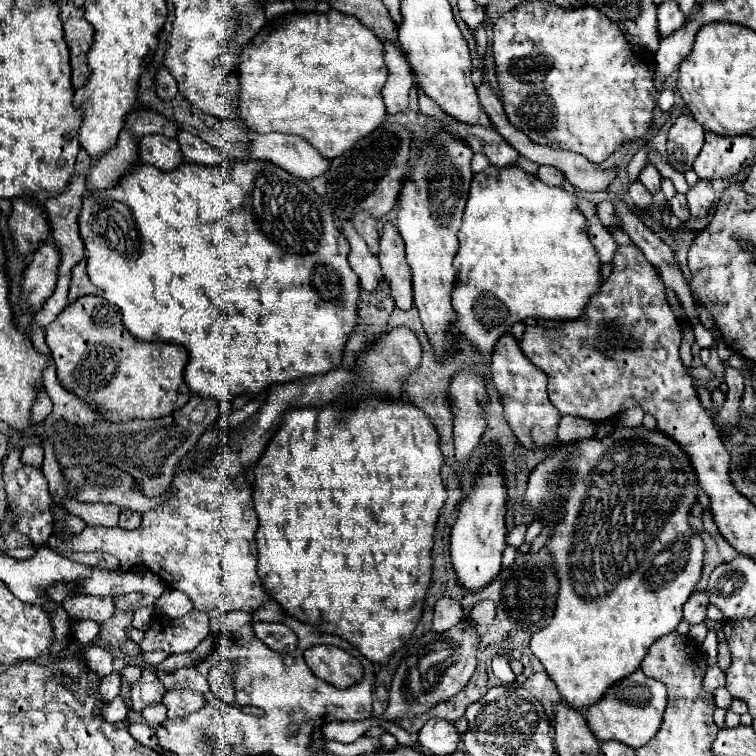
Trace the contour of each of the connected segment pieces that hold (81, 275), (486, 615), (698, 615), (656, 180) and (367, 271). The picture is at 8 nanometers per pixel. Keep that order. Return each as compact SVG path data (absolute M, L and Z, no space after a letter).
M83 258L75 268L73 268L73 278L71 278L71 286L69 286L69 302L75 302L77 298L81 296L87 296L87 294L99 294L103 296L103 292L99 288L95 288L87 276L87 260Z
M485 600L477 604L467 615L470 624L477 625L479 632L487 631L496 614L496 604L492 600Z
M695 590L689 600L685 602L683 606L683 614L685 614L685 620L689 624L699 624L707 618L707 606L709 606L709 594L703 592L703 590Z
M647 162L643 166L643 170L639 172L639 182L643 186L647 186L653 194L657 194L659 192L659 186L661 186L661 174L657 172L657 168L651 162Z
M343 222L341 224L341 234L347 238L351 252L349 252L349 264L353 268L353 272L359 276L361 280L361 288L367 292L377 290L383 272L379 266L379 258L375 254L369 252L365 240L357 234L357 230L353 228L351 222Z

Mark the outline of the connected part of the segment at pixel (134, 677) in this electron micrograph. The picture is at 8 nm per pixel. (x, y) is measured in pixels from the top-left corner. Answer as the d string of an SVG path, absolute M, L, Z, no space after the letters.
M127 664L127 666L123 666L121 676L123 676L123 680L125 680L125 682L135 684L135 682L141 678L141 668L139 668L139 666L135 666L135 664Z

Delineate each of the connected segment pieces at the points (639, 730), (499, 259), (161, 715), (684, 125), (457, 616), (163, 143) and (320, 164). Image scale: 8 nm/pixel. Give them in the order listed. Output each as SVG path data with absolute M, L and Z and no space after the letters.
M637 670L631 676L619 680L617 684L613 684L607 690L603 700L589 706L585 710L585 718L587 718L587 724L589 724L591 732L601 742L617 740L617 742L627 744L627 746L637 750L643 744L647 744L655 736L655 732L659 732L659 726L663 722L665 704L667 704L665 684L661 684L661 682L645 676L641 670Z
M487 166L483 172L473 176L467 208L465 208L465 214L463 214L463 226L461 226L457 236L459 236L459 252L455 256L455 268L457 268L457 278L459 280L457 280L455 290L453 290L453 308L457 312L457 324L455 326L457 326L457 332L463 332L463 336L479 348L479 352L485 360L489 358L489 348L493 348L497 344L497 340L505 334L505 330L511 328L515 322L521 322L525 318L573 320L573 318L583 314L583 308L587 308L587 300L591 300L591 296L595 292L599 292L599 288L601 288L601 266L603 264L599 260L599 254L597 254L595 246L589 240L589 220L579 210L577 200L571 194L567 194L563 188L547 186L539 178L519 170L517 166L505 166L505 168Z
M159 702L159 704L153 704L153 706L147 706L145 710L143 710L143 718L145 718L145 722L149 724L149 726L159 726L165 718L167 718L167 708L165 708L165 704L163 702Z
M681 114L675 120L667 140L667 158L673 170L681 174L691 170L695 158L703 148L703 136L705 136L705 130L701 128L699 122L693 120L693 116Z
M443 596L441 600L437 600L435 604L435 618L433 618L433 630L435 632L443 632L449 630L451 626L459 624L463 616L461 604L459 600L451 598L451 596Z
M161 134L139 138L139 154L143 164L157 166L159 170L165 170L165 172L175 170L177 164L183 164L183 152L177 140Z
M257 134L251 136L251 158L273 162L275 166L299 176L301 180L311 180L327 172L329 162L311 146L307 140L289 134Z

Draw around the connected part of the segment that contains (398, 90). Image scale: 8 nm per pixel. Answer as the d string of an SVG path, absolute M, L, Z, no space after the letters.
M385 42L385 62L389 68L389 78L381 94L387 106L387 114L397 114L403 112L409 104L409 90L413 86L413 76L403 54L391 42Z

